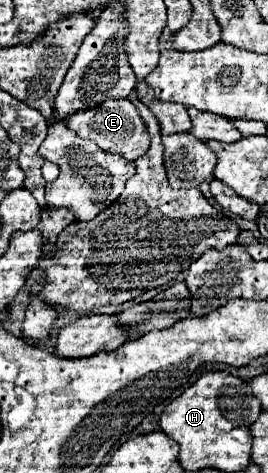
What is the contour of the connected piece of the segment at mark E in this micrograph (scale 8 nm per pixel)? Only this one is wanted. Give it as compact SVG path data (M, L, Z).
M128 98L106 100L96 108L78 110L78 112L66 116L64 122L76 136L80 136L84 140L94 140L100 146L100 150L104 150L108 154L120 154L122 158L126 158L130 162L144 156L150 148L150 134L144 126L144 120L140 118L136 106Z

